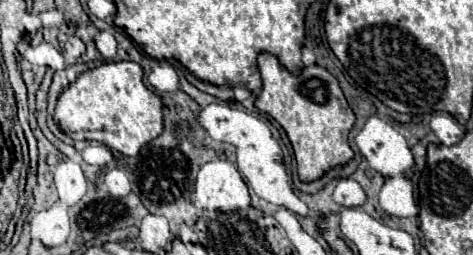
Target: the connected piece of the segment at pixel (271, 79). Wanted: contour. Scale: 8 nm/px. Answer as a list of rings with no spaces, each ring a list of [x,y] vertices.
[[[270,53],[258,55],[258,69],[262,73],[264,85],[256,99],[256,109],[276,119],[286,131],[296,155],[300,181],[316,181],[330,169],[346,165],[352,159],[348,133],[354,125],[354,113],[348,107],[336,77],[318,65],[306,67],[302,75],[296,77],[288,73],[288,69],[284,69]]]

